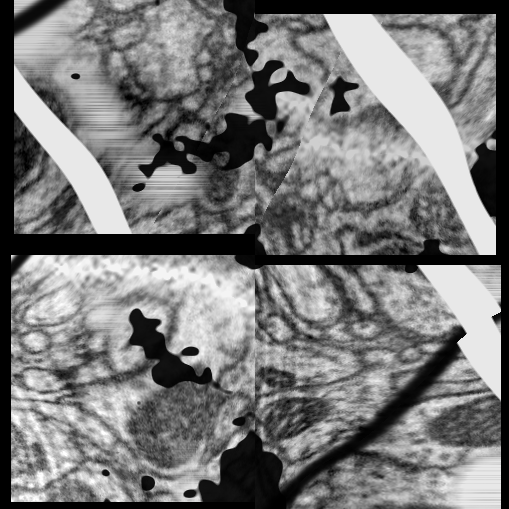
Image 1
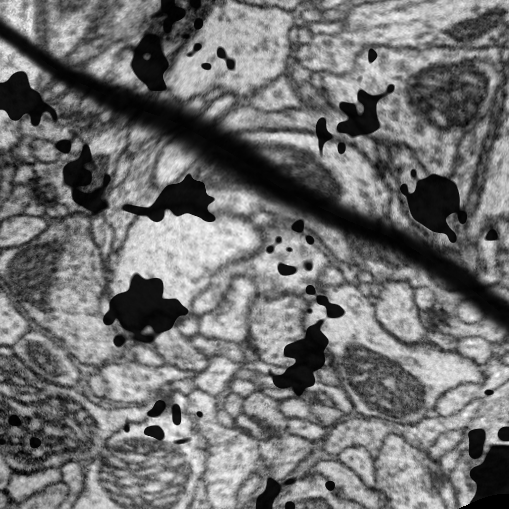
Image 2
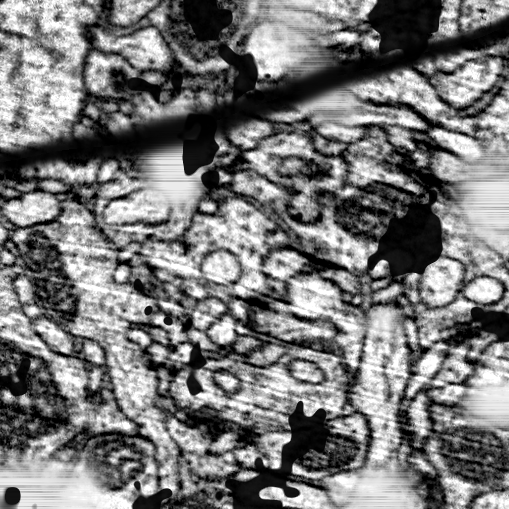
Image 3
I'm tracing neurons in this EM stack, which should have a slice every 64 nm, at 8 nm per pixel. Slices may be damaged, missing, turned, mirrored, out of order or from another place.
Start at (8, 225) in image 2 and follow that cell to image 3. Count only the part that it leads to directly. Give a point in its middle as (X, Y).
(35, 208)

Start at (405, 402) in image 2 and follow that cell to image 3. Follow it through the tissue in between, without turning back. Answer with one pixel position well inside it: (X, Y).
(310, 298)

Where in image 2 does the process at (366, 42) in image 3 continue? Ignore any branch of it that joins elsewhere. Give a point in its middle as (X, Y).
(452, 16)

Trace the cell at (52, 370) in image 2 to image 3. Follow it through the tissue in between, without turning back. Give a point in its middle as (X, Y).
(58, 340)

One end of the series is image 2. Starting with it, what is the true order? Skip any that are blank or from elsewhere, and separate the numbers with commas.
2, 1, 3

